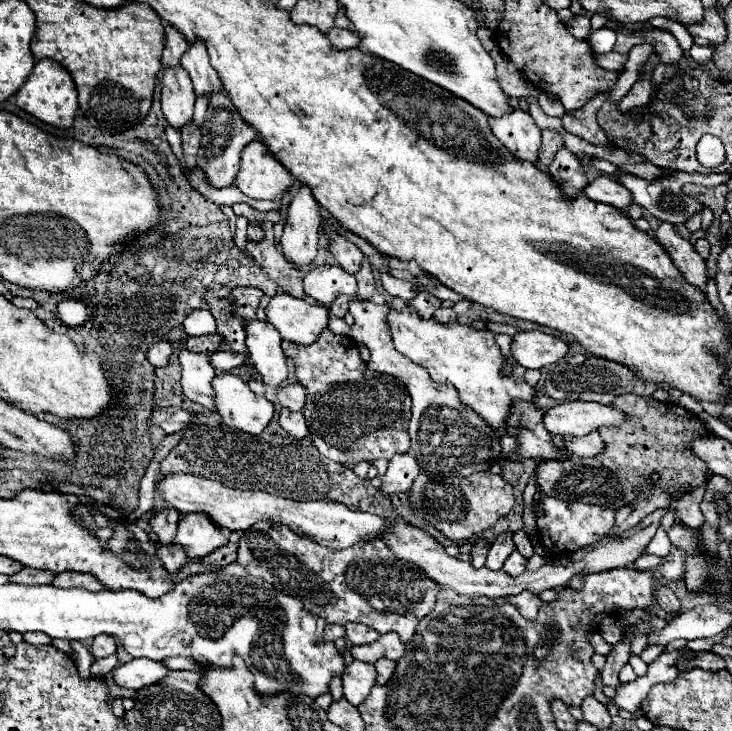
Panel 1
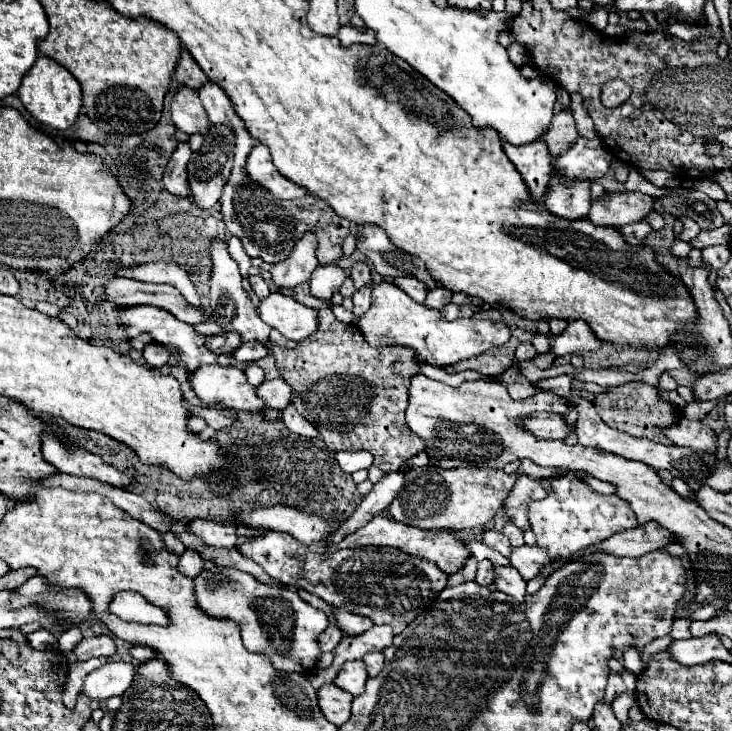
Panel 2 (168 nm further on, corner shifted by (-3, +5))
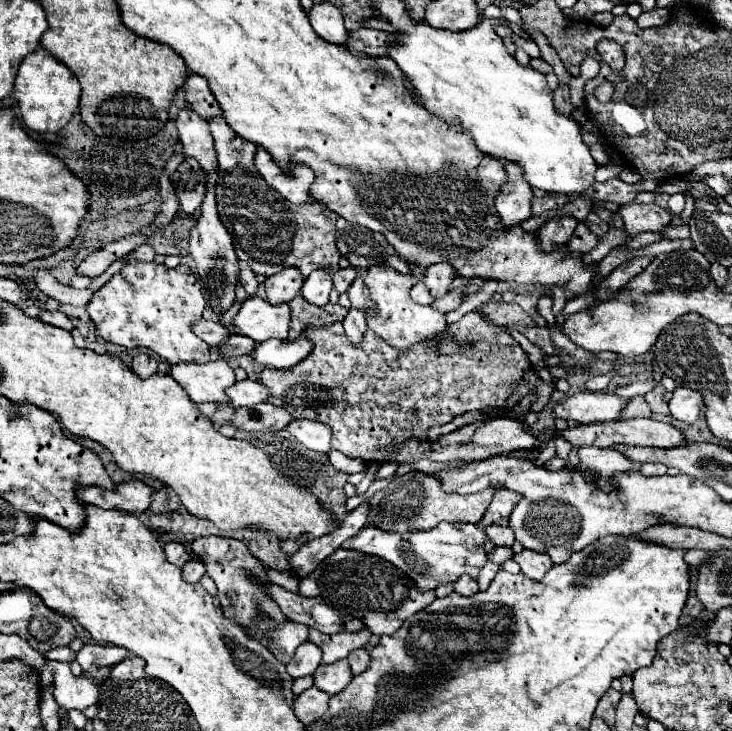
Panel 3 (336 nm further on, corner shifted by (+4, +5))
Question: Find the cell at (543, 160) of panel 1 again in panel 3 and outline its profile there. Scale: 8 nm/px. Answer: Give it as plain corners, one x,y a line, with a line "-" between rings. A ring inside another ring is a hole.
558,84
558,88
554,90
554,106
562,114
572,114
574,106
570,104
570,90
566,88
566,84

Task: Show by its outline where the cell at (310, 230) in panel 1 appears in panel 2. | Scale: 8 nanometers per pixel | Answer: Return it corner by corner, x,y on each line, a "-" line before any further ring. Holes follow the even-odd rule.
305,232
303,238
295,242
291,256
275,264
275,268
271,270
273,284
281,288
293,288
301,282
309,282
311,272
319,266
319,260
315,258
315,246
319,246
315,236
311,236
311,232

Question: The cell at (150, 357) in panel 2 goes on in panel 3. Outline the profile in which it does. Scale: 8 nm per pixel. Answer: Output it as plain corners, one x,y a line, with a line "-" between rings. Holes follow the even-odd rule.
140,352
140,354
134,356
130,368
132,368
132,372
134,372
136,376
140,376
140,378
148,378
148,376
156,374
156,370
158,370
158,360
156,360
152,354

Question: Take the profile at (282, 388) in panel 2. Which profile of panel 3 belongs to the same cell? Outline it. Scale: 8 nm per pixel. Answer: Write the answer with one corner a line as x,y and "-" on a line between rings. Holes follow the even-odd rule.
244,380
236,382
232,388
228,388
228,398
232,408
244,408
254,406
268,400
268,388
258,384
256,380

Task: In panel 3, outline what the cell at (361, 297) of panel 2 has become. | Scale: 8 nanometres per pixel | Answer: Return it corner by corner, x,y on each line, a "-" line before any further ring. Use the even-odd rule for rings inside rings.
350,308
348,316
346,316
346,320
344,320
342,324
344,324
344,330
346,330
348,340
350,340
352,344
360,344
362,338
364,338
364,332
368,330
364,312
360,312
360,310
356,310
356,308

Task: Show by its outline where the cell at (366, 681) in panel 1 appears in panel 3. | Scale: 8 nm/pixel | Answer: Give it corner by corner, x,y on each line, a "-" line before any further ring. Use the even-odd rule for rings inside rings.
340,660
336,664
320,664
314,672
314,686
318,690
328,692
330,696
344,690
346,684
352,680
348,660

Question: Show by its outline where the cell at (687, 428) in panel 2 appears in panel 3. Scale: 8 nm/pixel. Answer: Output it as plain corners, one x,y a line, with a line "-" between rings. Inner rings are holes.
636,418
636,420
614,420
614,422
592,422
580,424
574,428
566,428
560,432
564,440
568,440
574,448
580,446
596,446
596,448
610,448
614,444
628,444
628,446
654,446
654,448
676,448
682,444
682,432
672,428
668,422
656,422
652,418

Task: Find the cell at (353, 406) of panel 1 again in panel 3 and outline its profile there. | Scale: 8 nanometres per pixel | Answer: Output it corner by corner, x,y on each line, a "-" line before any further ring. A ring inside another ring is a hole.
468,312
460,322
448,326
448,336
464,344
464,350
460,348
456,354
436,352
432,344
416,344
408,352
398,352
390,344
384,344
384,340
380,340
380,336
374,332
366,332
362,344
352,346
348,344
342,324
338,322
328,328
308,326
304,334
314,342
310,356
290,370
264,368
258,376
258,382
270,390
268,402
286,408
292,418
306,418
328,424
332,428
332,448
350,458
376,460
380,464
390,456
398,456
398,448
404,446
404,442
426,436
430,426
448,424
456,416
470,410
510,410
530,392
536,392
538,396
532,402
532,412
538,414
544,410
544,406
550,402
550,394
556,390
554,384
548,384
536,376
536,370
516,340
502,326
486,322
478,312

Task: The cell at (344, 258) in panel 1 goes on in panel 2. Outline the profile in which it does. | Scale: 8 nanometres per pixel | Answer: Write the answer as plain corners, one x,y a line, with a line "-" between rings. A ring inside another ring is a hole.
355,262
349,270
349,278
355,282
355,288
361,288
361,286
369,284
371,282
371,272
369,272
367,262

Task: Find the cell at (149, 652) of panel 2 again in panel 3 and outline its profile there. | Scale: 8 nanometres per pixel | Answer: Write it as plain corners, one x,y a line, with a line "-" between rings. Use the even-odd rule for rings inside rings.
84,644
82,650
76,654
76,662
82,666
86,674
102,666
114,666
124,658
128,658
128,652
124,648
102,646
102,644

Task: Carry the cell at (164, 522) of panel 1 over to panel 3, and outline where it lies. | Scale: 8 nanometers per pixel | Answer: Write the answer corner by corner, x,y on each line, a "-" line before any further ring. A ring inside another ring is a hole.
168,542
164,544
164,552
168,556
168,562
176,564
176,566
184,566
192,556
186,552
184,544
178,544
178,542

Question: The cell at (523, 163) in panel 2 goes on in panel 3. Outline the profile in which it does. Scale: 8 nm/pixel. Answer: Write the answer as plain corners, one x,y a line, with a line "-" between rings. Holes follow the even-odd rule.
502,162
506,170
506,182
502,186
502,192
496,196
496,212
502,220
504,228
512,228
532,216
530,212
530,200
532,200
532,188
526,180
522,180
522,170
518,164

